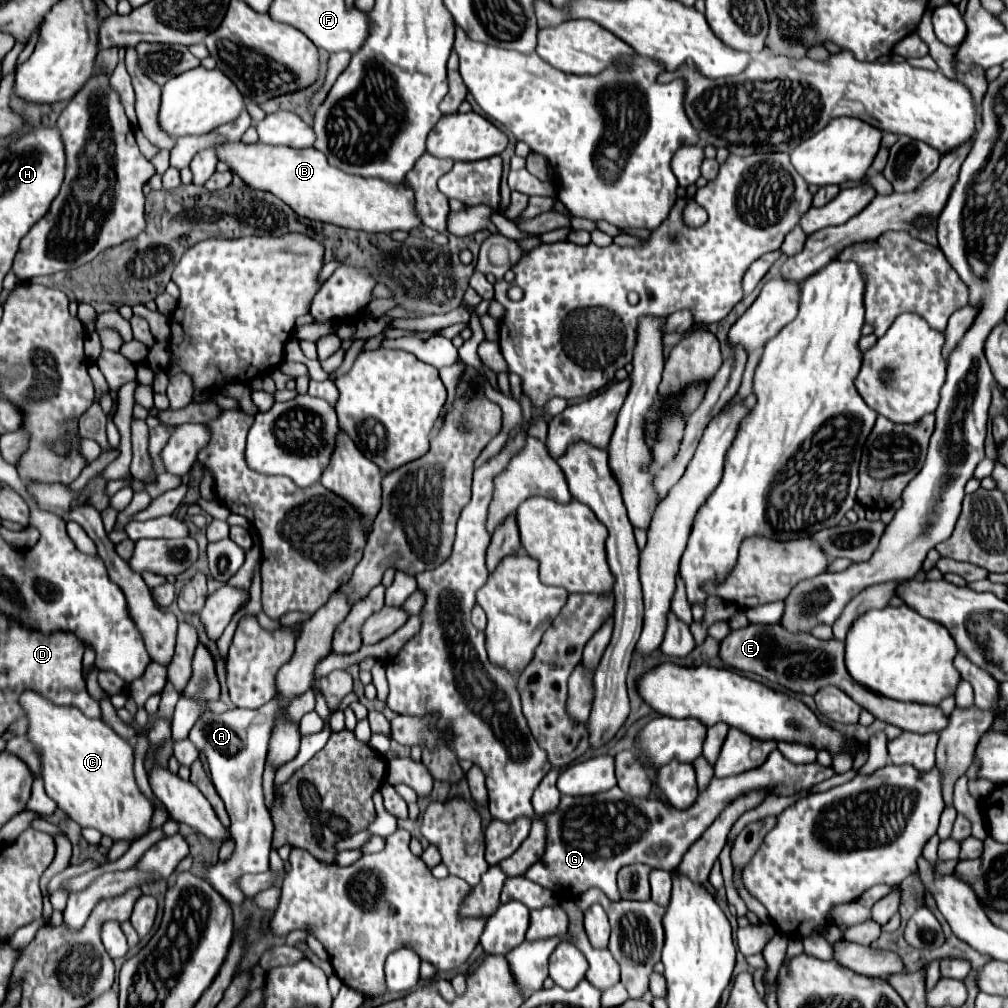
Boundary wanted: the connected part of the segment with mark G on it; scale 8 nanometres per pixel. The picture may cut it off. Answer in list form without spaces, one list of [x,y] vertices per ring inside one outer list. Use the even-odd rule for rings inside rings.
[[[779,750],[771,752],[763,766],[747,770],[737,776],[713,778],[697,802],[687,810],[675,810],[653,798],[633,798],[623,794],[619,786],[593,796],[561,796],[559,806],[541,820],[547,828],[547,844],[543,856],[529,866],[525,878],[557,894],[561,890],[567,898],[575,898],[589,888],[599,888],[609,900],[621,900],[615,876],[627,864],[647,864],[659,870],[675,870],[685,850],[713,824],[719,812],[737,796],[751,790],[765,790],[767,794],[791,796],[801,790],[835,776],[835,770],[811,764],[793,764]]]

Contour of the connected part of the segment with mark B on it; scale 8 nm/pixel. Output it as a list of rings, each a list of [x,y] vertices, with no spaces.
[[[239,140],[219,144],[215,152],[249,188],[271,192],[303,218],[363,232],[393,232],[419,226],[415,210],[411,210],[411,190],[403,190],[401,184],[345,174],[333,168],[315,148],[295,150],[287,146],[267,146],[263,142],[245,144]]]

